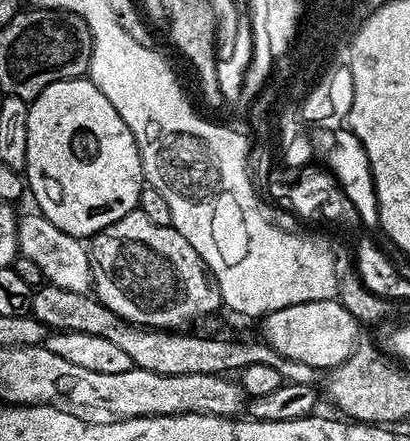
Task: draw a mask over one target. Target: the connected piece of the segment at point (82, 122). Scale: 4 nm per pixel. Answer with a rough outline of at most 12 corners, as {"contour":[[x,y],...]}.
{"contour":[[89,77],[30,102],[24,182],[89,240],[138,209],[136,140]]}

